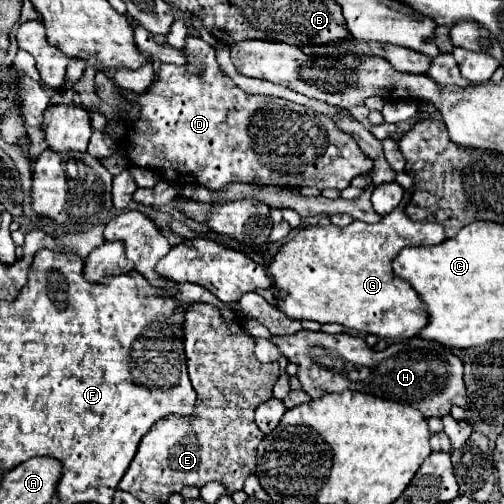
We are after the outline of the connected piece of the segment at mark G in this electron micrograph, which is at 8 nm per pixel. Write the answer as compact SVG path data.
M396 208L377 224L367 224L355 220L347 228L339 226L307 226L297 232L281 250L267 262L267 272L275 280L275 288L287 292L285 296L277 298L279 310L283 310L289 318L295 320L315 320L321 324L337 322L349 330L375 334L385 340L405 340L419 334L419 330L427 324L427 312L423 308L421 298L417 292L403 280L393 276L391 260L403 247L433 246L445 240L443 226L435 222L415 222L407 216L404 209Z

